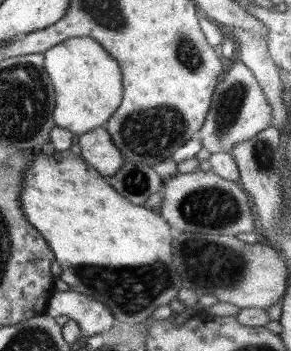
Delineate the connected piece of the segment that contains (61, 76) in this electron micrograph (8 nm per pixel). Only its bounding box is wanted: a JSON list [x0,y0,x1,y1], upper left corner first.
[44,37,123,135]

